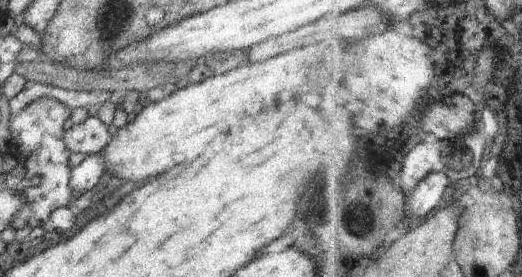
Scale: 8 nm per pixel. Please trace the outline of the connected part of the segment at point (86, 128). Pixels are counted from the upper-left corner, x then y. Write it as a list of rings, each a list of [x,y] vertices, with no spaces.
[[[97,114],[87,117],[80,124],[66,128],[62,141],[70,152],[97,155],[107,146],[112,135]]]

